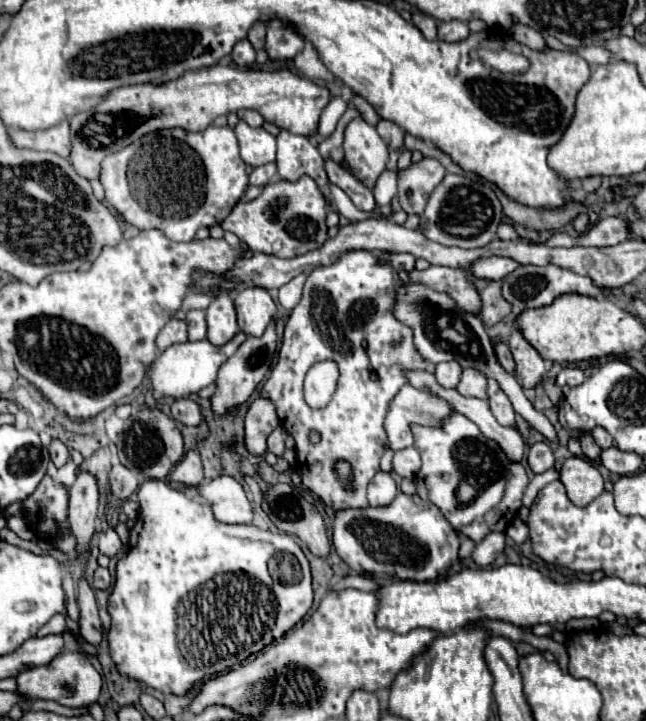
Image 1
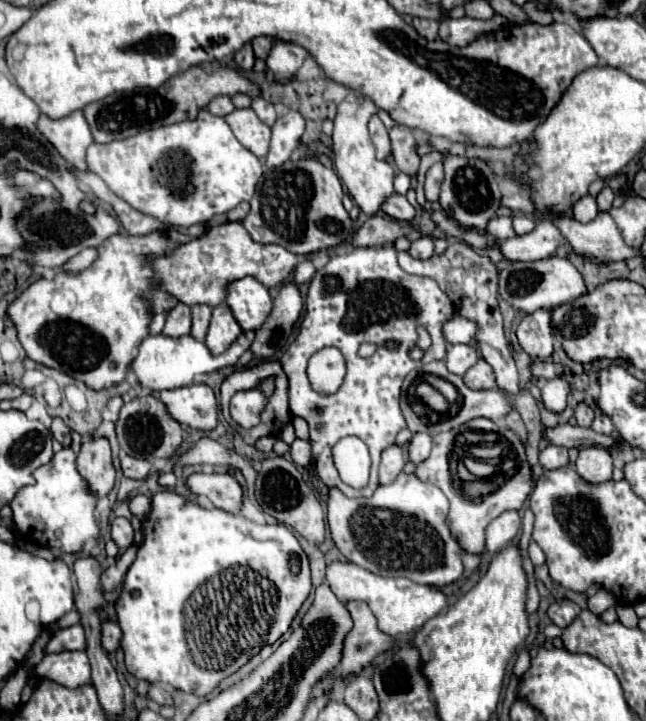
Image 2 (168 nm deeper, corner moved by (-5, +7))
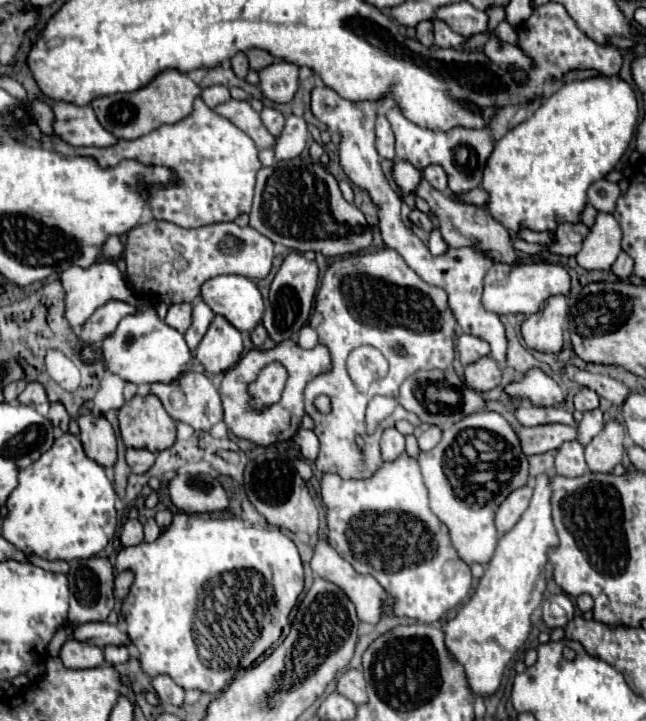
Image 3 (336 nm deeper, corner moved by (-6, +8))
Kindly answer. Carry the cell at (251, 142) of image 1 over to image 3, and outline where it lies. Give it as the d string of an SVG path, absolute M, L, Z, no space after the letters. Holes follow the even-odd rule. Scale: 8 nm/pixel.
M229 100L215 108L215 112L229 122L233 122L239 130L243 130L247 136L251 136L259 150L271 148L275 144L275 138L269 134L269 130L263 126L259 112L255 112L249 102L243 100Z

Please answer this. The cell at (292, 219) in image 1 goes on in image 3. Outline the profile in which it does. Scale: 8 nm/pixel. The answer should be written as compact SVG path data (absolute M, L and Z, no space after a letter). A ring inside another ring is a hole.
M297 160L275 162L273 166L261 168L255 184L255 198L251 208L251 226L273 240L295 252L321 252L323 256L353 254L371 244L371 228L365 216L353 204L347 204L341 196L339 184L331 172L317 162Z

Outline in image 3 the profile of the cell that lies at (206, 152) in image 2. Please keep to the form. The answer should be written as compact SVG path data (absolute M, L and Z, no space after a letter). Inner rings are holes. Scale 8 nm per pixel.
M201 98L193 104L193 114L171 126L161 126L137 140L117 140L109 148L75 148L53 138L53 148L63 156L93 156L101 168L113 168L121 160L137 160L141 164L165 164L177 172L173 188L157 188L149 196L149 208L157 220L167 220L181 228L199 228L215 222L231 222L239 214L251 210L255 176L261 160L253 140L227 118L211 110Z

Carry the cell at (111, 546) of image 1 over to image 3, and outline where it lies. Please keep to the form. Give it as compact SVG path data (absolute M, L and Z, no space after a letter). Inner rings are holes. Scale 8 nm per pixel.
M127 520L121 528L121 534L119 534L119 540L123 546L137 546L143 542L143 526L139 520Z

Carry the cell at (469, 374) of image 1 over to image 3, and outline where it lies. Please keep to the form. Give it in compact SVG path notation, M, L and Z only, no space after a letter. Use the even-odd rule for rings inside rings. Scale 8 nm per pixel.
M481 358L473 364L469 364L465 368L465 384L477 392L485 392L485 390L491 390L495 386L499 386L501 382L501 368L497 366L495 360L491 358Z

